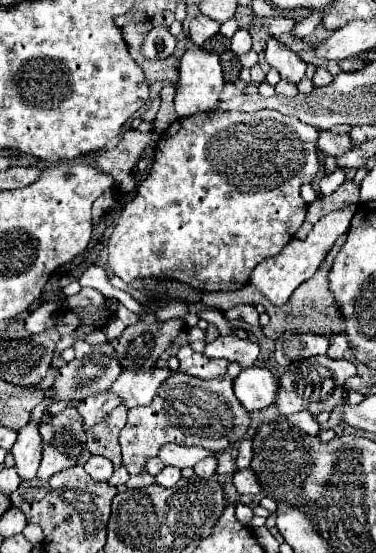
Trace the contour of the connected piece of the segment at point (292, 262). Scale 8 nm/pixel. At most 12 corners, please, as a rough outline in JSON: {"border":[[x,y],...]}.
{"border":[[356,205],[322,217],[254,267],[250,285],[274,305],[310,279]]}

